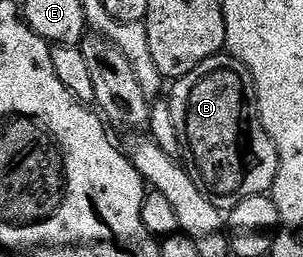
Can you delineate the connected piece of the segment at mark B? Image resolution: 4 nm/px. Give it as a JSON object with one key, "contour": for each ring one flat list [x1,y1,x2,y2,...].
{"contour":[[219,53,213,55,208,61,196,65,196,69,192,69,192,73,188,73,183,79,177,80,171,87,174,88,170,91,168,102,172,109,172,118,176,120,176,137,180,137,180,149,182,150,180,159,185,166,186,172,192,177,192,181,196,181,196,189,200,189,200,193,204,193,204,197,208,197,208,201,212,201,212,205,223,209,240,205,240,201,244,201,248,197,267,194,276,181,278,154,276,153,276,145,272,141,272,137,266,132,258,116,258,100,254,94,254,78,247,67,239,59,234,58,233,55]]}

